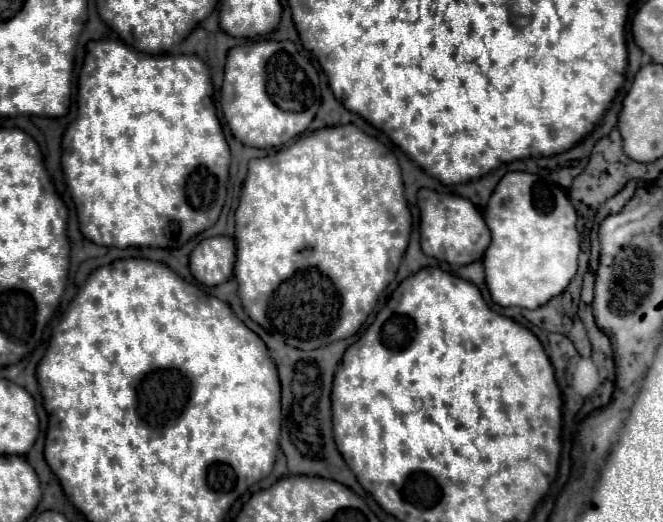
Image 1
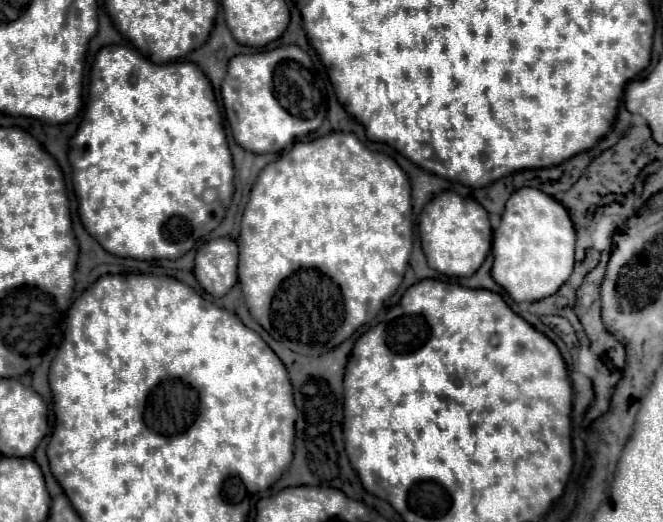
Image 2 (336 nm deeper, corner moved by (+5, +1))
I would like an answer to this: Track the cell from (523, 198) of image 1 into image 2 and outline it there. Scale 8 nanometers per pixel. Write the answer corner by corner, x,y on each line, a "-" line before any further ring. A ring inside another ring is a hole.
523,187
505,203
499,227
493,231
491,275
515,303
533,303
553,295
573,273
575,229
567,209
551,195

